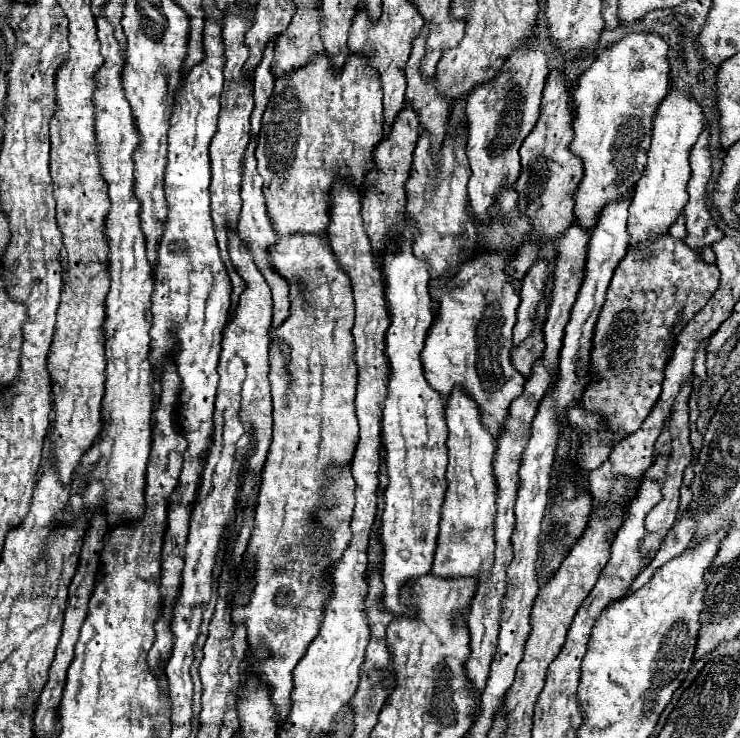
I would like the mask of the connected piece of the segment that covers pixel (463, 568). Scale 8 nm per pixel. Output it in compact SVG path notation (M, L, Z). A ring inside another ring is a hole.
M455 387L449 393L445 405L445 419L449 427L447 493L431 573L435 577L489 575L495 561L493 551L497 517L497 481L493 473L493 461L497 451L497 439L483 425L479 405L461 387Z

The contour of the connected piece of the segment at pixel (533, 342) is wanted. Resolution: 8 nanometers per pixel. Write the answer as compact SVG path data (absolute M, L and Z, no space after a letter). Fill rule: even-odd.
M543 333L535 335L535 339L527 339L527 343L523 343L523 347L519 347L519 351L515 351L515 359L513 359L513 367L527 375L527 371L531 371L531 363L535 363L535 359L539 359L539 355L543 355L545 343L543 343Z

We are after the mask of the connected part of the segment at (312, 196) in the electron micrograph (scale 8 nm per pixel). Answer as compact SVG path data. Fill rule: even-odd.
M327 53L315 55L307 65L275 79L275 89L269 97L261 119L257 163L265 179L265 199L277 235L285 233L325 233L327 231L327 187L331 187L331 171L353 175L363 187L363 167L371 163L371 147L383 137L383 89L379 73L369 65L365 55L349 55L341 69L331 71Z

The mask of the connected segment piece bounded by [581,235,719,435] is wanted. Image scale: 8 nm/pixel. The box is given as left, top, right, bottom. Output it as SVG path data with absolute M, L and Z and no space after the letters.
M655 235L647 241L635 243L623 261L617 265L605 305L599 313L593 337L593 351L591 351L591 375L593 379L585 395L581 399L581 407L589 413L597 413L611 433L631 435L635 433L645 417L651 413L653 405L661 395L661 383L665 379L663 371L671 357L673 337L683 331L683 327L707 305L711 295L719 287L719 269L717 265L705 263L693 249L685 245L685 241L675 239L671 235Z

